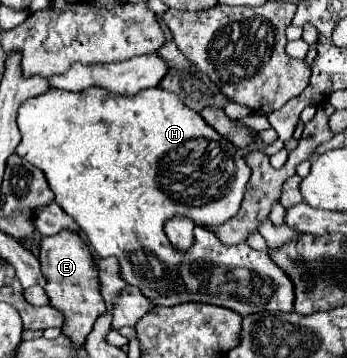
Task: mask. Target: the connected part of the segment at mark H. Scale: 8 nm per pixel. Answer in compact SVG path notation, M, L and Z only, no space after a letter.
M156 86L156 88L148 88L142 90L136 96L120 96L120 94L112 94L104 88L86 88L82 92L66 92L66 90L56 90L50 88L46 94L36 96L26 100L20 110L18 110L18 128L22 134L22 142L18 144L16 152L26 158L28 162L32 162L36 168L44 170L50 188L56 194L56 202L62 206L62 210L66 214L70 214L74 218L74 222L80 226L80 230L86 234L86 238L90 240L94 252L98 254L98 258L108 258L108 256L116 256L120 262L120 274L122 278L132 284L138 286L148 298L152 296L156 306L174 306L174 304L182 304L182 302L206 302L206 304L218 304L224 308L232 308L234 312L248 316L254 312L262 312L262 310L278 310L278 304L282 304L284 312L292 312L292 304L296 300L296 294L292 292L292 280L288 280L288 274L266 254L264 251L258 251L251 248L247 243L238 244L236 246L226 246L214 236L212 230L208 230L201 225L194 228L194 246L188 252L178 252L172 248L172 244L168 244L166 236L164 236L164 222L176 218L176 216L186 216L190 220L194 220L196 224L224 224L226 220L230 220L232 216L236 216L236 212L240 210L240 204L244 200L244 192L246 192L246 160L242 156L236 154L236 146L230 144L228 140L224 140L210 124L206 124L206 120L194 112L192 108L188 108L176 94L166 92L164 88Z

